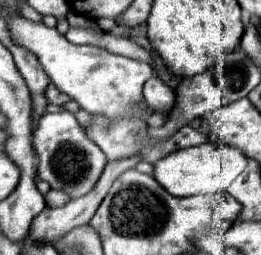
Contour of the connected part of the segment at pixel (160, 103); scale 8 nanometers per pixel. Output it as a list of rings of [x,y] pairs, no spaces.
[[[156,75],[146,81],[142,95],[144,95],[144,101],[152,109],[160,109],[160,111],[168,111],[172,107],[172,103],[176,101],[174,91],[166,83],[162,83]]]

